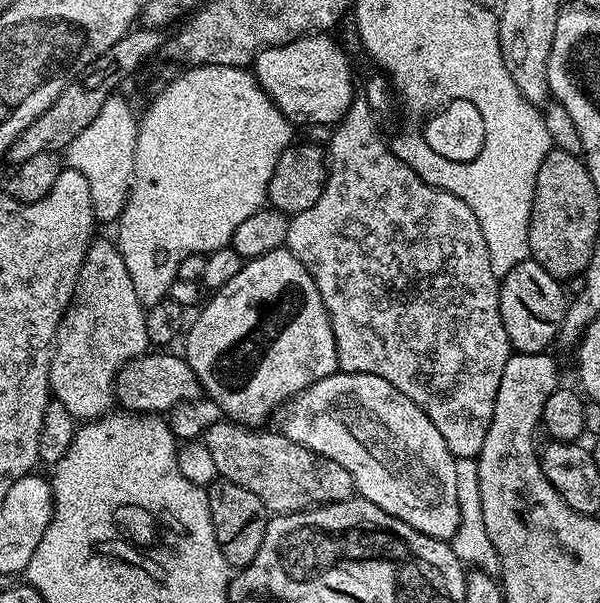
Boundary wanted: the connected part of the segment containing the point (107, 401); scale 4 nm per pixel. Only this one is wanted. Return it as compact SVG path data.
M102 237L92 242L79 270L75 296L59 322L49 365L54 402L65 405L77 421L94 421L108 414L116 402L115 378L130 359L148 354L147 312L133 289L118 246Z

